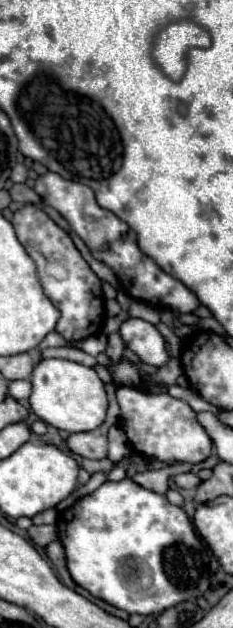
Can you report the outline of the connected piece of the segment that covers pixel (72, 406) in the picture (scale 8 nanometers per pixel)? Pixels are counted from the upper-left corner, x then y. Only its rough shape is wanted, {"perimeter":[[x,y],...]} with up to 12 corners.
{"perimeter":[[41,360],[31,410],[69,434],[99,428],[105,384],[93,368]]}

